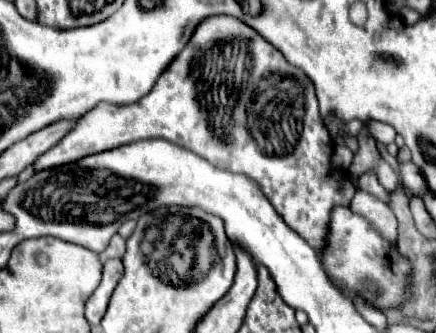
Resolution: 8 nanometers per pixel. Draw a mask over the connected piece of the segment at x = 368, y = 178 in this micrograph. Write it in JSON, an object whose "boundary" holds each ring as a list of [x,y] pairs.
{"boundary":[[[367,170],[363,176],[359,176],[359,188],[361,188],[363,192],[373,194],[375,198],[379,198],[379,200],[385,202],[385,204],[391,202],[391,194],[379,184],[379,178],[377,178],[375,170]]]}

